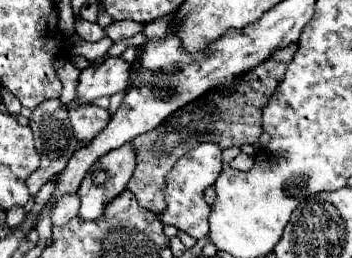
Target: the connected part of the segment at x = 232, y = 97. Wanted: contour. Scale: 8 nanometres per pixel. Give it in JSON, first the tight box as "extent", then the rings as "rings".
{"extent":[127,42,297,214],"rings":[[[297,42],[281,50],[275,50],[265,62],[251,68],[251,72],[243,72],[243,76],[239,76],[227,90],[217,88],[207,92],[205,96],[173,112],[161,126],[157,126],[157,130],[151,130],[149,134],[141,134],[135,140],[131,140],[137,156],[137,166],[127,188],[137,196],[139,204],[151,210],[153,214],[161,214],[167,206],[165,176],[175,166],[175,160],[179,160],[183,154],[187,154],[201,142],[213,142],[221,150],[227,150],[231,146],[257,144],[259,136],[263,134],[263,128],[261,128],[263,106],[275,94],[277,84],[285,74],[289,62],[293,60],[295,52],[297,52]]]}

